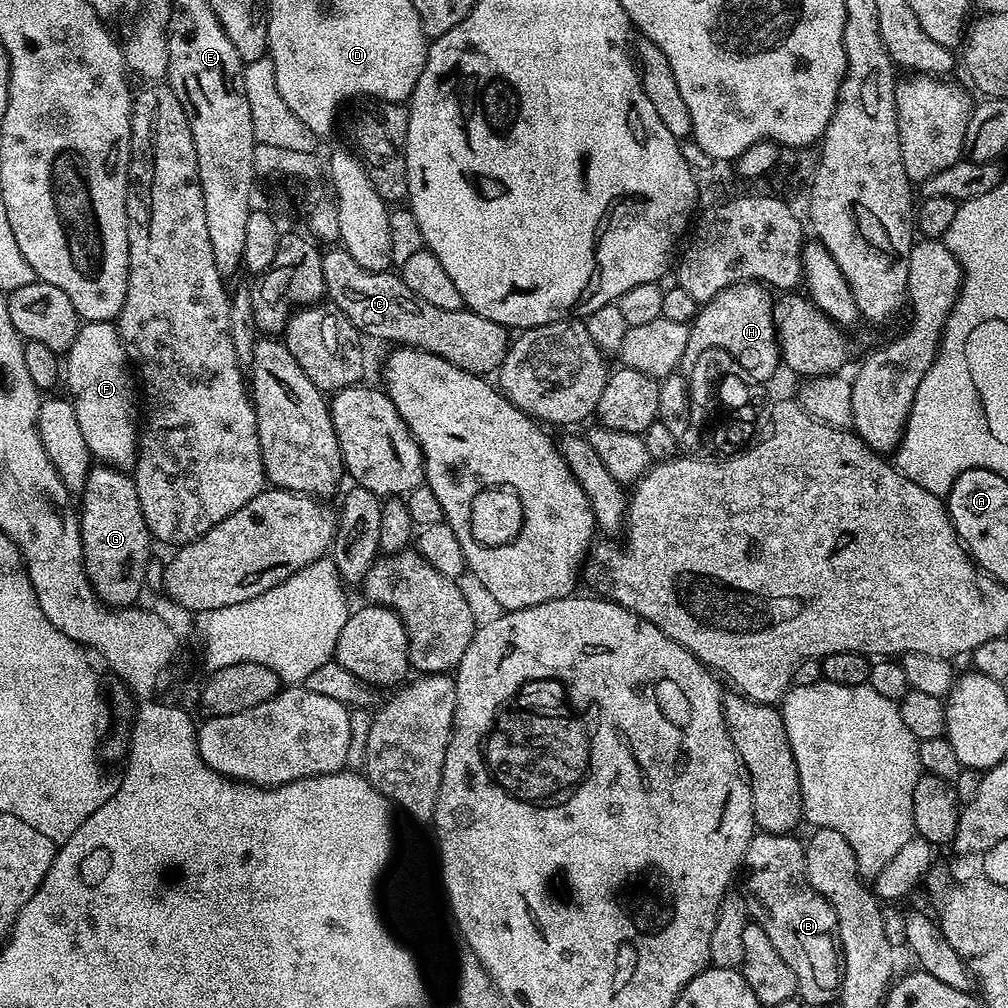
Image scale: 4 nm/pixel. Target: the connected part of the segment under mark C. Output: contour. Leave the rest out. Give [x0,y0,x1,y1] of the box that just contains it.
[322,246,509,376]

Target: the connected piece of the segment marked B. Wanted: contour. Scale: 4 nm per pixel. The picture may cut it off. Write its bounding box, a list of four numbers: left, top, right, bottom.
[742,831,842,1005]

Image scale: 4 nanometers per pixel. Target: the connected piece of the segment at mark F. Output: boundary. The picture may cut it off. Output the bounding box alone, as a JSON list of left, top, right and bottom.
[66,320,138,469]

